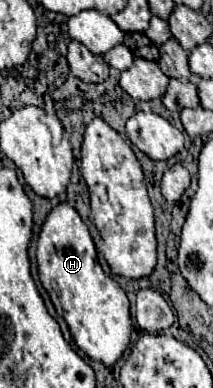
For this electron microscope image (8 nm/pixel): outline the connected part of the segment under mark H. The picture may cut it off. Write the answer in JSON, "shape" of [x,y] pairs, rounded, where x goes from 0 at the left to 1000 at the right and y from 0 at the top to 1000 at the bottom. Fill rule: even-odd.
{"shape":[[[286,518],[221,554],[174,616],[183,724],[230,755],[268,812],[305,822],[362,894],[437,930],[521,946],[596,899],[615,869],[615,807],[587,750],[474,693],[418,590],[380,554]]]}

